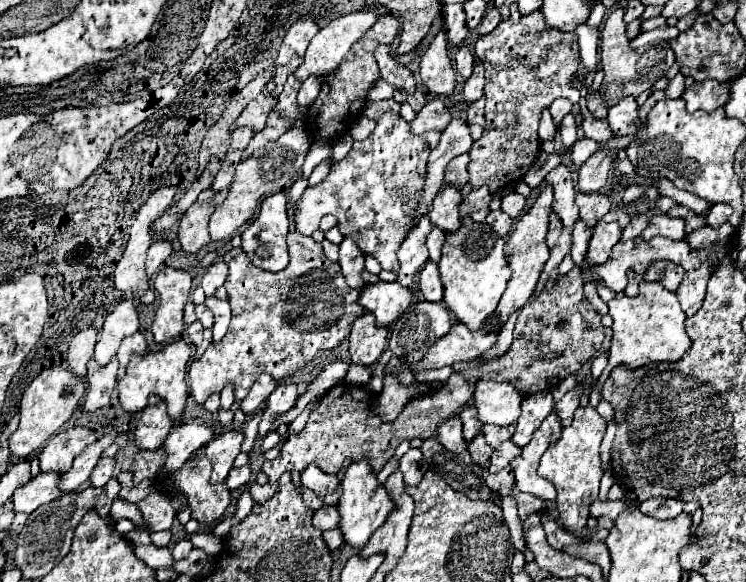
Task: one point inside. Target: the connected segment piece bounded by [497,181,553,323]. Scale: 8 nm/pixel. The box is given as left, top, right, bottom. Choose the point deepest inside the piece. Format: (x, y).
(526, 246)

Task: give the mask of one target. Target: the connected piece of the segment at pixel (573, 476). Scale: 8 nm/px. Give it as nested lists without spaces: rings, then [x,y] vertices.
[[[585,405],[575,411],[573,423],[569,427],[563,427],[561,437],[549,445],[545,455],[541,457],[539,475],[549,479],[557,489],[557,511],[563,527],[571,533],[579,533],[585,529],[589,507],[597,499],[599,493],[599,481],[603,477],[601,457],[599,457],[599,445],[605,433],[605,419],[595,411],[595,407]]]

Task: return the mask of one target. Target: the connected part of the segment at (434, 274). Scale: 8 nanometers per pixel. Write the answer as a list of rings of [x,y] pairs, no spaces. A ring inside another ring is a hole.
[[[427,261],[425,267],[419,271],[419,289],[427,301],[443,299],[443,285],[439,281],[439,269],[433,261]]]

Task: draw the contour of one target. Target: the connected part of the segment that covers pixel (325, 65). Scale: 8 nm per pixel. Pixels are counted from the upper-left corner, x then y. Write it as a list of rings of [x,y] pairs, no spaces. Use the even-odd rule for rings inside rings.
[[[357,11],[333,19],[323,27],[309,43],[305,61],[293,73],[299,81],[305,81],[309,75],[325,75],[335,69],[349,47],[377,21],[375,11]]]

